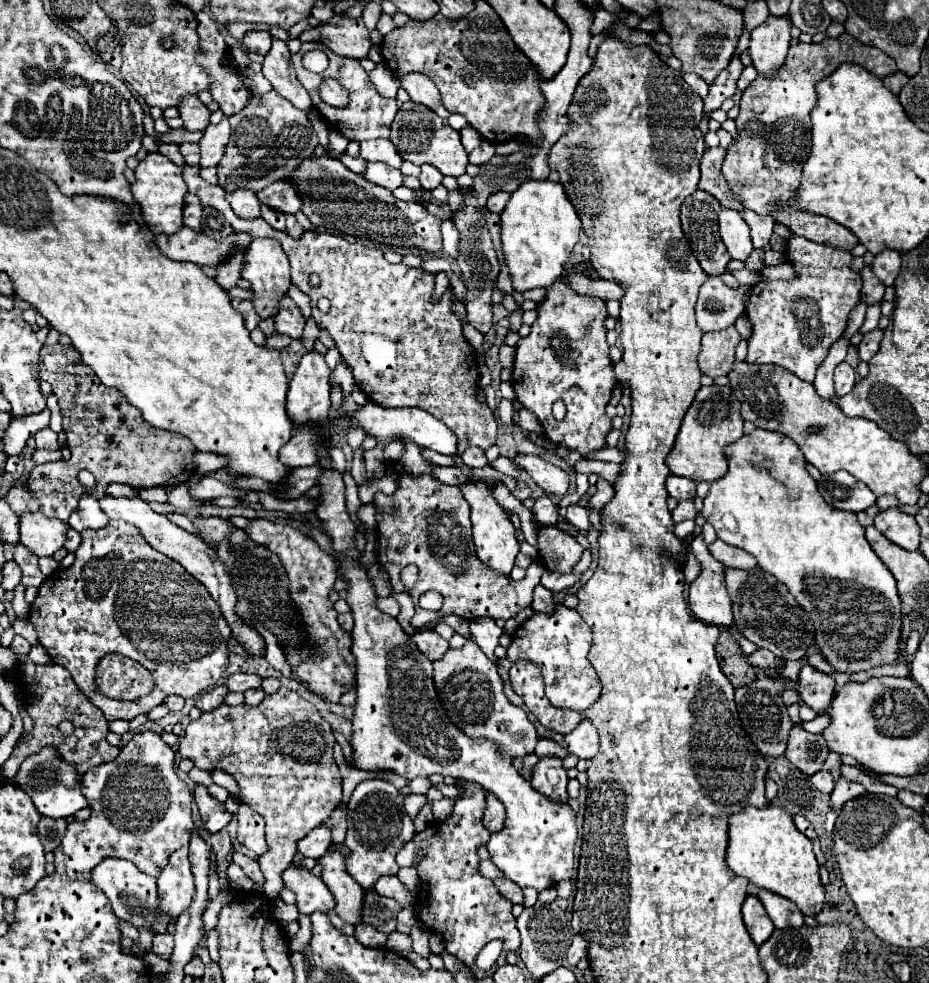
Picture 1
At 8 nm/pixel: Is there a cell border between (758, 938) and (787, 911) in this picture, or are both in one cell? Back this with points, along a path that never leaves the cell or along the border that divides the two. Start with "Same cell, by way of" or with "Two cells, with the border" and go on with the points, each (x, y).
Two cells, with the border (748, 894), (754, 894), (761, 900), (776, 929)

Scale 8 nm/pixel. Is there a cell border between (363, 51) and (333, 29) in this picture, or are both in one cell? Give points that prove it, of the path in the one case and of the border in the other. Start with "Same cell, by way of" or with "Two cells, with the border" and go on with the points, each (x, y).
Same cell, by way of (358, 37)

